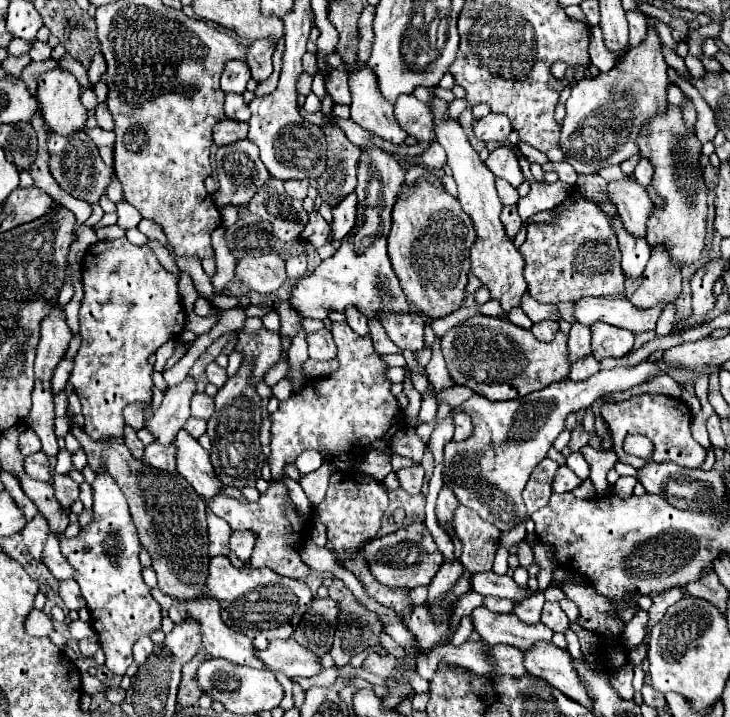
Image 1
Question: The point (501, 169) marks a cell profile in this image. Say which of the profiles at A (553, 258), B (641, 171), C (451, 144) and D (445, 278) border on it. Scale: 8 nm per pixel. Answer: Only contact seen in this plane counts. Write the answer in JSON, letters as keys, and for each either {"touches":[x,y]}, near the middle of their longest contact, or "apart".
{"A":"apart","B":"apart","C":{"touches":[489,169]},"D":"apart"}

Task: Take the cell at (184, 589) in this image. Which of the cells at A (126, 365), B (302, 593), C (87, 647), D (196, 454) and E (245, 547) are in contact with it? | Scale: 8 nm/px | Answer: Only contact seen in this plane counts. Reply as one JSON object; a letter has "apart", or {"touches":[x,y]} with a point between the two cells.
{"A":{"touches":[99,440]},"B":{"touches":[207,575]},"C":"apart","D":{"touches":[191,485]},"E":"apart"}

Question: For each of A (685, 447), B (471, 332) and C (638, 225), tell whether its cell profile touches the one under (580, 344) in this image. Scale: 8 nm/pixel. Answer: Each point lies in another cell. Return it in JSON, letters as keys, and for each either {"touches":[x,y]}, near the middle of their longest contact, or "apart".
{"A":"apart","B":{"touches":[567,351]},"C":"apart"}

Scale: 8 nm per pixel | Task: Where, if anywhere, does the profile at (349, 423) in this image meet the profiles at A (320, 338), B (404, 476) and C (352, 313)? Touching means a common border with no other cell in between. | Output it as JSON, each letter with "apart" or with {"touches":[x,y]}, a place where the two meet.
{"A":{"touches":[334,342]},"B":"apart","C":{"touches":[355,330]}}

